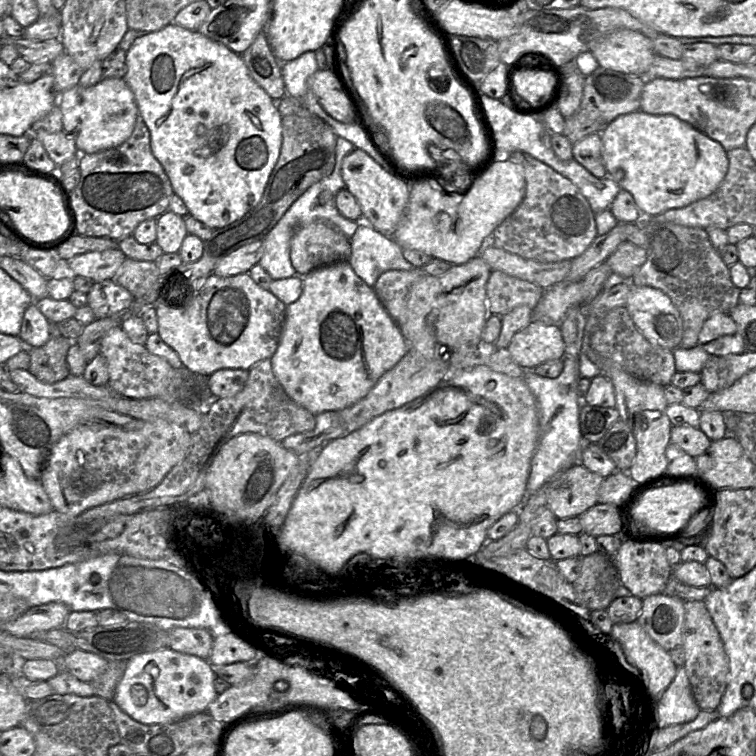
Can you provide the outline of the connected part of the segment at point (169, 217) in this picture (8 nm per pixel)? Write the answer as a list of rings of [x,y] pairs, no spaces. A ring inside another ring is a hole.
[[[168,210],[156,218],[156,223],[157,236],[155,242],[164,253],[178,253],[188,234],[183,216]]]

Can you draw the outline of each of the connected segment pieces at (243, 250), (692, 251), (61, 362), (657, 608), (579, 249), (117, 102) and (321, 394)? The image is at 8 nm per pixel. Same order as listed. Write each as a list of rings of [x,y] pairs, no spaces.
[[[263,240],[242,246],[222,258],[217,263],[212,273],[219,277],[229,277],[240,273],[248,273],[254,265],[259,263],[263,256],[263,252]]]
[[[651,221],[644,222],[643,227],[649,241],[647,260],[631,282],[654,287],[670,297],[683,321],[679,347],[695,347],[704,322],[714,313],[729,313],[737,306],[741,289],[732,282],[728,265],[713,247],[705,229]]]
[[[64,336],[53,338],[41,347],[29,348],[30,366],[28,371],[46,383],[55,383],[70,375],[66,362],[67,353],[73,340]]]
[[[665,593],[642,599],[642,609],[636,622],[658,645],[670,651],[683,644],[684,600]]]
[[[516,151],[505,157],[524,168],[526,192],[516,210],[494,230],[489,242],[539,262],[573,260],[582,255],[598,235],[595,213],[588,200],[567,177],[533,156]]]
[[[103,78],[90,87],[79,85],[58,93],[63,131],[70,136],[80,154],[100,152],[122,144],[131,135],[138,116],[132,91],[124,79]]]
[[[343,261],[319,267],[303,277],[303,289],[300,297],[295,302],[286,306],[285,319],[278,346],[270,361],[273,373],[286,394],[298,405],[307,409],[312,414],[318,415],[326,411],[341,411],[358,402],[366,396],[388,370],[393,368],[406,355],[408,350],[407,341],[393,318],[381,304],[373,288],[369,287],[356,275],[348,261]]]

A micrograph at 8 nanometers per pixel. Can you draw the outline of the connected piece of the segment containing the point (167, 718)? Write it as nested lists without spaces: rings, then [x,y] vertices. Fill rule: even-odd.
[[[167,647],[129,659],[117,684],[113,701],[140,723],[170,724],[207,710],[218,695],[214,687],[215,678],[209,660]]]

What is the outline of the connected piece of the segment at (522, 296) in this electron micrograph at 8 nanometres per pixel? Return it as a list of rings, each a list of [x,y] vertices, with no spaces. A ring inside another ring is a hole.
[[[492,270],[486,286],[489,313],[502,316],[521,305],[533,310],[545,290],[537,284]]]

